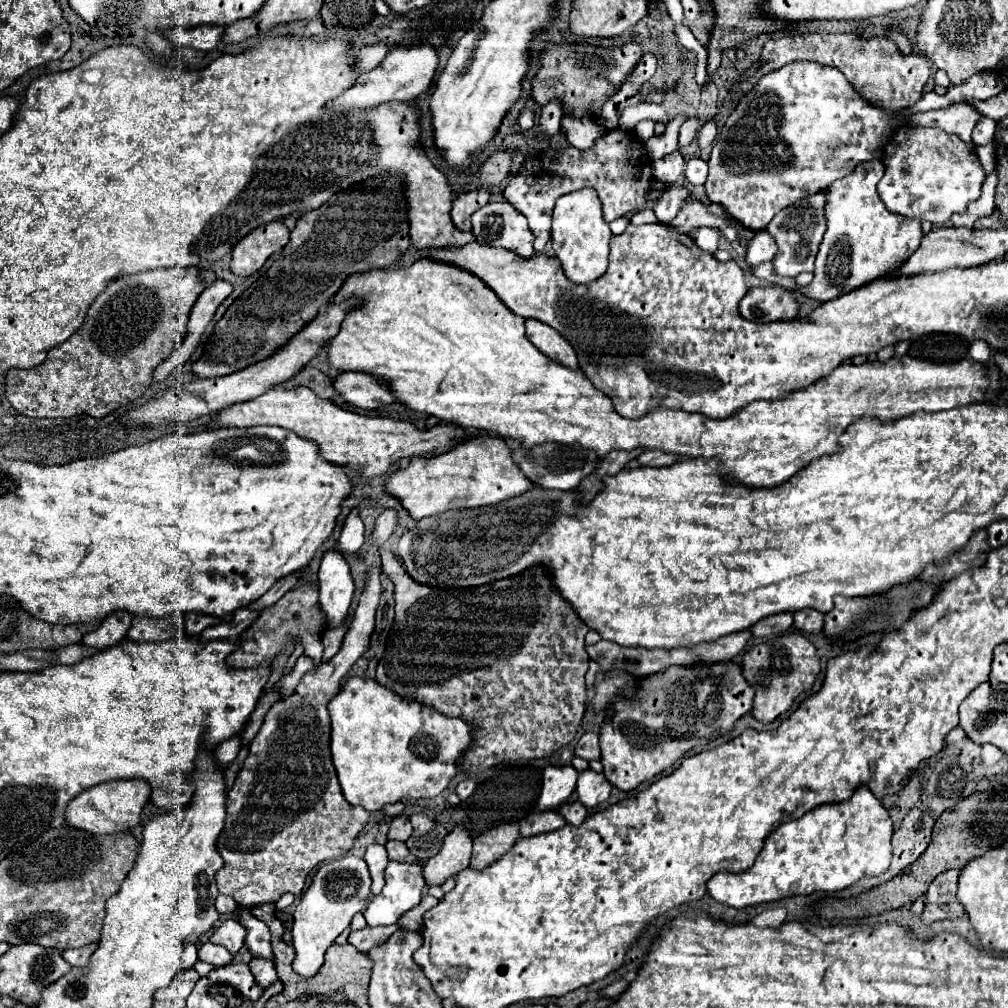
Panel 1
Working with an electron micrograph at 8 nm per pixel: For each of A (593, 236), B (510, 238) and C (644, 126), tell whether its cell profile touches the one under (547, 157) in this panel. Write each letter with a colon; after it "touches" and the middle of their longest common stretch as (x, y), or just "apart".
A: touches (570, 192)
B: touches (526, 221)
C: touches (637, 136)

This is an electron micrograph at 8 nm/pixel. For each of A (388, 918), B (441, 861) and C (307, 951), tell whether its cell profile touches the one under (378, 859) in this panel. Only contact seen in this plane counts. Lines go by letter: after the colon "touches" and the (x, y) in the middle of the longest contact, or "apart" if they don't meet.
A: touches (384, 878)
B: apart
C: touches (368, 871)

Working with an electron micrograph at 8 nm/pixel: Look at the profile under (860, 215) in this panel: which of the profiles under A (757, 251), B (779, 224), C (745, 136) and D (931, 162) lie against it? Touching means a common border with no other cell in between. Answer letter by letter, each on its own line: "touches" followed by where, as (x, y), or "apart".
A: touches (760, 262)
B: touches (825, 229)
C: touches (852, 170)
D: touches (883, 201)

